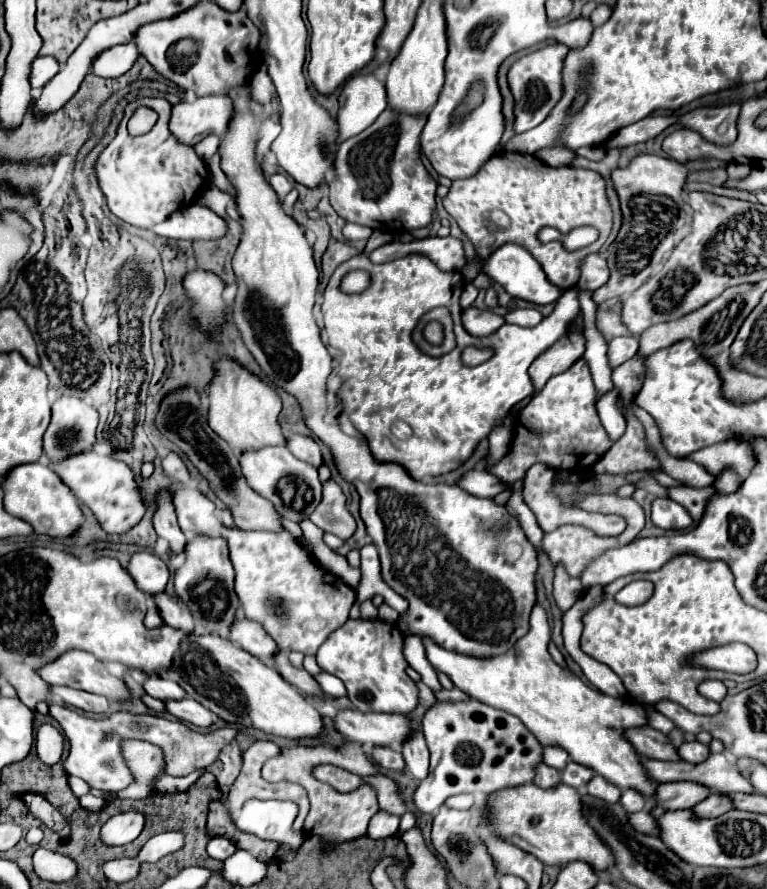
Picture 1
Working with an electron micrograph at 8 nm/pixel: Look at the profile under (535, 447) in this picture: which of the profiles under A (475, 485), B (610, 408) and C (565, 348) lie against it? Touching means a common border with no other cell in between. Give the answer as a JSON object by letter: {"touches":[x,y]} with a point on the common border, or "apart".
{"A":{"touches":[496,476]},"B":{"touches":[601,421]},"C":{"touches":[557,374]}}

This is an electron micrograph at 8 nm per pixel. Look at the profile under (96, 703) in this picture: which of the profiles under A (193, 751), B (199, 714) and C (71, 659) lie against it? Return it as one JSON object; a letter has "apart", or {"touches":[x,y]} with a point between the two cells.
{"A":{"touches":[77,709]},"B":"apart","C":{"touches":[82,690]}}

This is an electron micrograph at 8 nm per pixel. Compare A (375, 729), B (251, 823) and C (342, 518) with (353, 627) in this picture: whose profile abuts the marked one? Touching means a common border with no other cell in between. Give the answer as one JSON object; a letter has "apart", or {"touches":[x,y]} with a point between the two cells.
{"A":{"touches":[375,711]},"B":"apart","C":"apart"}

